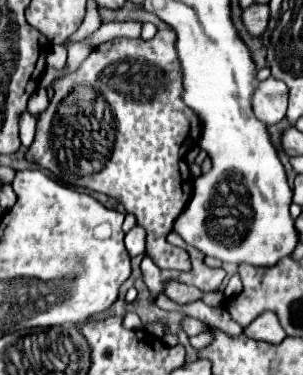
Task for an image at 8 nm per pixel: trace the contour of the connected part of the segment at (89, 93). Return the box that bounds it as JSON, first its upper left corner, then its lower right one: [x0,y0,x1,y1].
[26,28,200,272]

